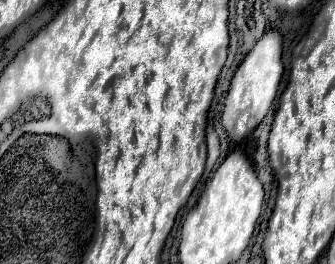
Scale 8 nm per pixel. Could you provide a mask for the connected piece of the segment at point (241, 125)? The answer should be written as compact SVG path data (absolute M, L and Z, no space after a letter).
M267 30L257 44L253 46L253 50L245 56L245 60L241 62L241 66L237 68L231 86L229 86L229 94L225 98L225 108L223 108L223 128L227 130L229 138L233 142L241 142L245 136L249 136L255 126L265 118L267 110L271 108L275 96L277 96L277 88L283 76L283 64L281 64L281 50L283 50L283 38L277 30Z

